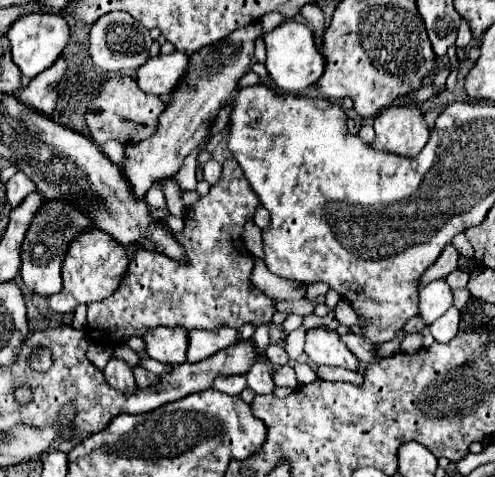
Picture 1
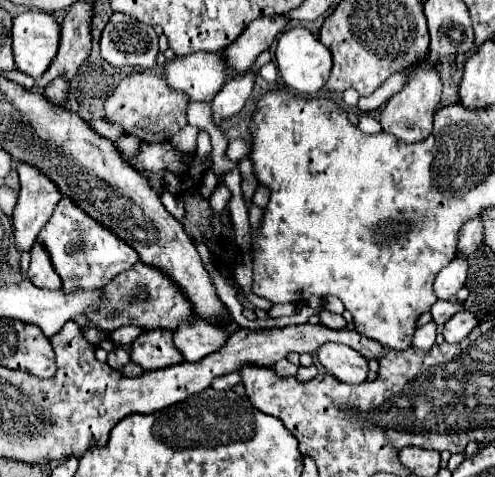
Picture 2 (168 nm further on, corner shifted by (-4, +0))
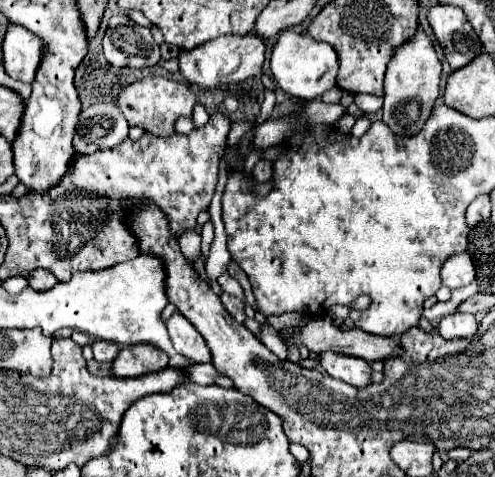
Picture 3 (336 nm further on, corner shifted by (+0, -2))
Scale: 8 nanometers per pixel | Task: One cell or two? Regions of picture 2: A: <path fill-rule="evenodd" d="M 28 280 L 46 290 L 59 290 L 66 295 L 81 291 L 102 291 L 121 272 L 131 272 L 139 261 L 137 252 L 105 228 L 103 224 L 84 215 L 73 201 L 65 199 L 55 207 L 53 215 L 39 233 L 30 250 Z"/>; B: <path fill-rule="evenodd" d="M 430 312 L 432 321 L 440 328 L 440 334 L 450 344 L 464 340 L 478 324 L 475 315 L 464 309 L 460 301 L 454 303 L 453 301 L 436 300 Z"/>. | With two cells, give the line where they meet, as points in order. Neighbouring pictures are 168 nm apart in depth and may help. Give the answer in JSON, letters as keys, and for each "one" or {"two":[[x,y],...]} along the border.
{"A":{"two":[[37,240],[44,243],[53,269],[61,280],[62,288]]},"B":{"two":[[464,309],[457,311],[441,328]]}}

